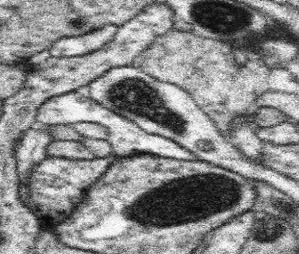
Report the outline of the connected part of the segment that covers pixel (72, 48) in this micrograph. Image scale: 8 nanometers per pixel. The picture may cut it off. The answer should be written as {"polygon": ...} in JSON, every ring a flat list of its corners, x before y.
{"polygon":[[112,24,101,25,98,29,82,35,67,37,55,41,49,52,56,57,82,57,102,49,114,39,118,26]]}

